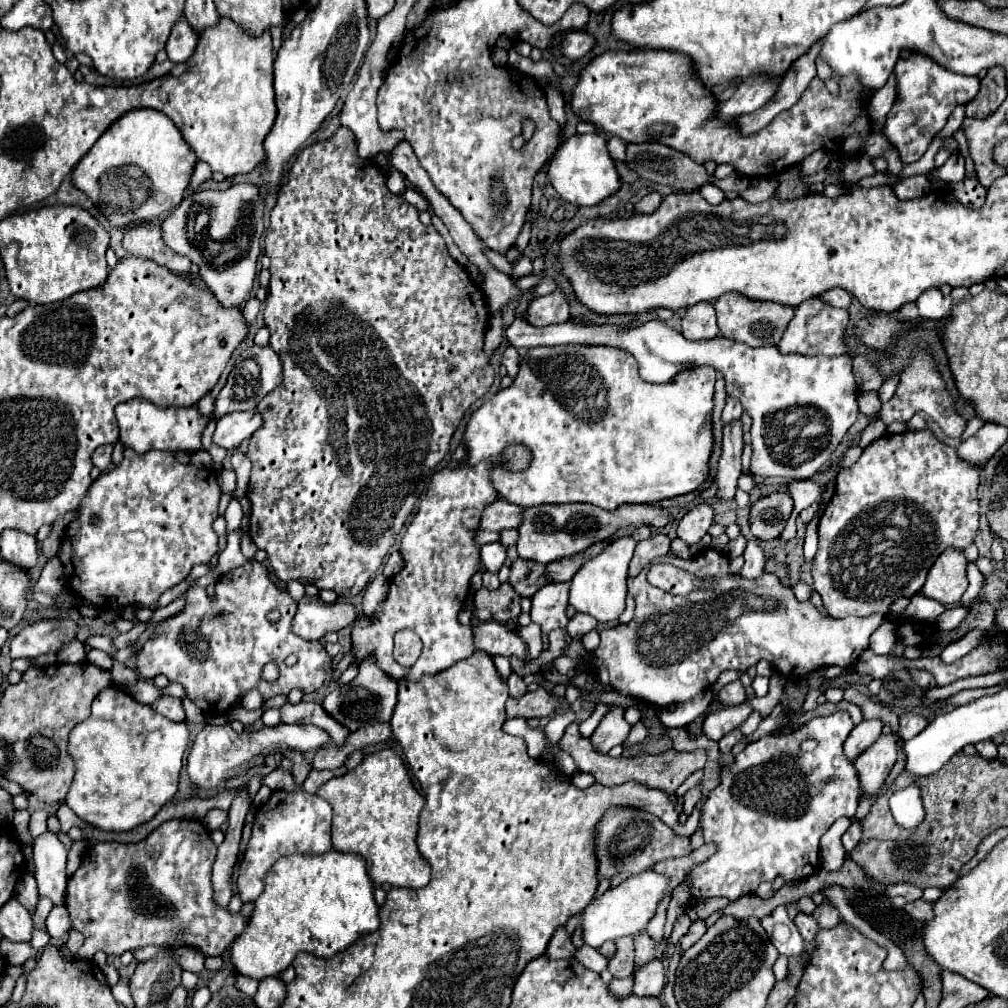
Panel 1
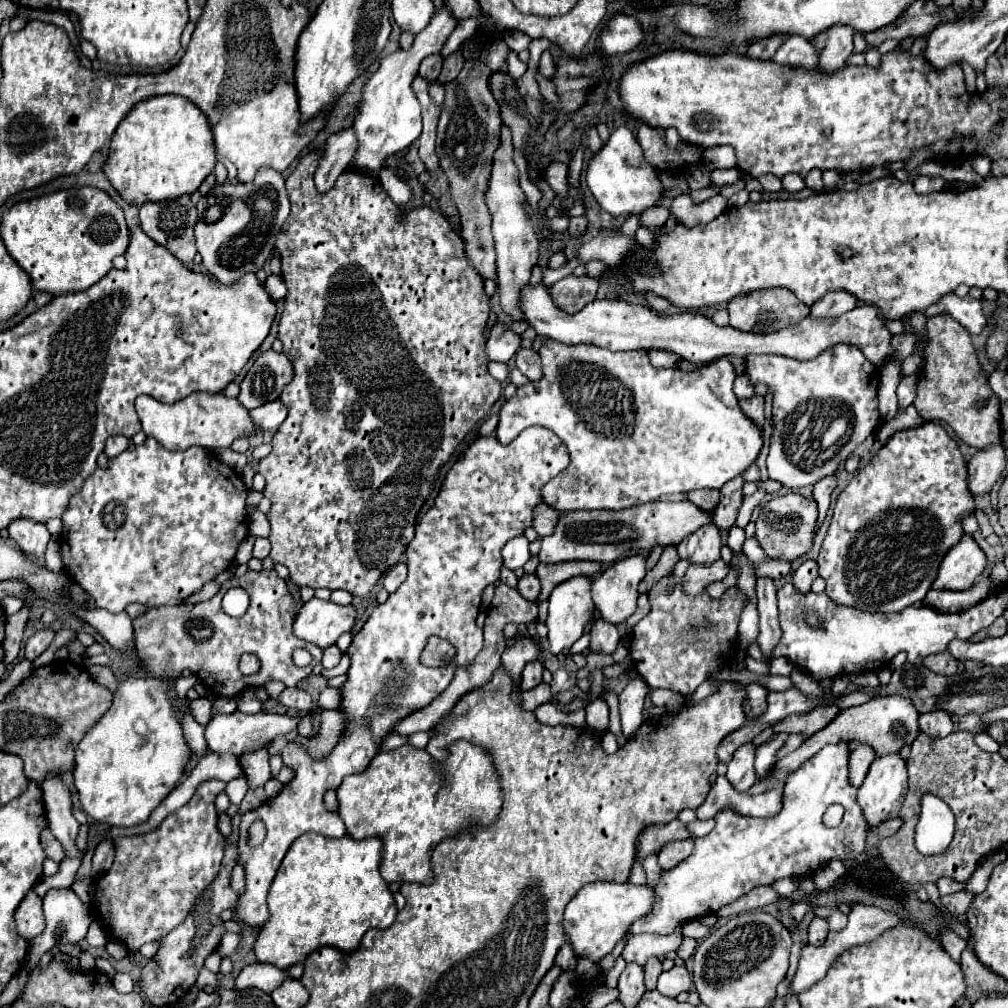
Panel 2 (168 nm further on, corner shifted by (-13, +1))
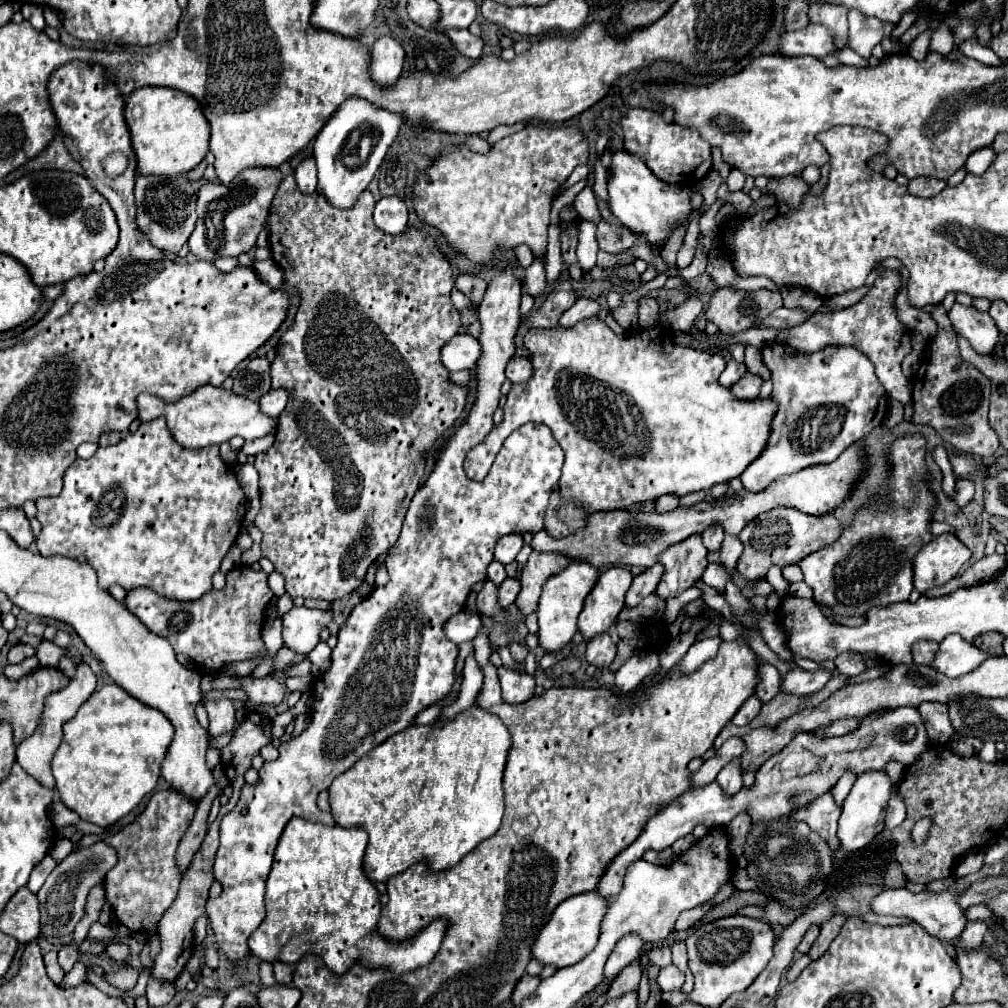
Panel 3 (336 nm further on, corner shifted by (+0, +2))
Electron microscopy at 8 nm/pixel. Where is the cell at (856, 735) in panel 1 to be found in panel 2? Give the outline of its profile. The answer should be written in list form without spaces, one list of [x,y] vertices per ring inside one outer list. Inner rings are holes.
[[[856,745],[850,753],[850,783],[860,787],[870,763],[876,759],[876,751],[870,745]]]

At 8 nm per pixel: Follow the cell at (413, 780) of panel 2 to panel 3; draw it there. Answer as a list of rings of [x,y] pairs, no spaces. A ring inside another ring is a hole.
[[[475,702],[471,708],[459,712],[453,720],[435,720],[435,722],[423,724],[423,726],[409,726],[405,732],[401,732],[397,736],[391,736],[389,740],[385,740],[383,744],[379,744],[377,748],[367,752],[361,760],[357,760],[357,764],[353,768],[349,768],[337,780],[333,780],[333,784],[329,786],[329,802],[331,802],[331,814],[333,814],[335,822],[339,826],[347,826],[347,828],[349,826],[361,826],[369,834],[369,844],[365,848],[365,858],[363,858],[365,876],[371,882],[387,882],[391,876],[397,876],[397,874],[405,872],[409,866],[413,866],[417,862],[425,862],[431,872],[439,872],[439,870],[455,866],[481,840],[493,836],[497,832],[497,828],[501,826],[501,816],[503,816],[503,810],[505,810],[503,770],[505,770],[509,748],[511,748],[511,736],[509,736],[509,730],[505,728],[505,724],[501,724],[499,716],[495,716],[491,712],[485,712]]]

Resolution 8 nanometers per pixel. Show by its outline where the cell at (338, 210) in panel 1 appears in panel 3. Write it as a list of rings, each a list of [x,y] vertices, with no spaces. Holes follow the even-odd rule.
[[[291,174],[283,178],[277,196],[271,204],[271,214],[269,214],[271,254],[273,260],[281,266],[285,274],[285,282],[301,292],[301,304],[295,316],[295,324],[289,328],[289,332],[281,336],[281,350],[277,350],[279,356],[271,364],[271,378],[273,378],[271,386],[289,388],[289,404],[285,406],[285,412],[281,412],[279,416],[277,440],[273,448],[269,448],[269,452],[265,454],[255,456],[255,468],[261,472],[261,510],[255,518],[255,526],[263,532],[263,542],[261,542],[263,556],[269,558],[275,564],[275,570],[285,576],[287,582],[285,590],[291,598],[303,596],[303,598],[319,598],[319,600],[333,602],[337,598],[351,594],[365,580],[367,568],[397,542],[411,498],[415,496],[423,480],[425,454],[435,444],[435,440],[459,418],[459,414],[465,408],[465,400],[469,392],[467,388],[455,386],[449,380],[449,372],[441,368],[441,346],[445,346],[445,342],[449,342],[453,334],[457,334],[461,328],[459,312],[449,298],[449,292],[453,288],[449,262],[439,252],[439,248],[435,248],[433,240],[415,228],[409,228],[399,236],[381,232],[373,222],[373,208],[375,208],[375,198],[371,196],[369,190],[361,194],[361,200],[357,200],[357,204],[351,210],[329,208],[325,196],[301,194]]]

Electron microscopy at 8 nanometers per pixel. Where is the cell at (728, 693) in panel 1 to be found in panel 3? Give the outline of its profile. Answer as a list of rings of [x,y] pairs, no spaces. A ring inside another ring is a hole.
[[[753,694],[751,698],[747,698],[745,700],[745,704],[737,710],[737,714],[733,716],[733,724],[735,726],[747,726],[747,724],[751,724],[751,720],[759,714],[759,710],[761,710],[761,702],[757,700],[757,696]]]

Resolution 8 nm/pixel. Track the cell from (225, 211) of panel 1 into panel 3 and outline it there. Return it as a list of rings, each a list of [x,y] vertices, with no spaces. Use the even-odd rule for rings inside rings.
[[[247,168],[235,176],[229,186],[207,182],[199,190],[197,198],[197,226],[189,238],[189,250],[211,262],[217,256],[239,256],[255,246],[257,234],[263,230],[263,220],[275,198],[275,192],[283,176],[279,168]]]

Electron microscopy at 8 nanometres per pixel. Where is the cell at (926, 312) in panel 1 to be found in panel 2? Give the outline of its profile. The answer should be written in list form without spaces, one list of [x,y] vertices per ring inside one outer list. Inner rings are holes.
[[[948,293],[944,297],[940,297],[934,305],[930,305],[928,309],[924,310],[926,317],[932,315],[940,315],[946,313],[948,317],[954,317],[960,325],[964,325],[972,335],[980,333],[982,327],[986,325],[986,317],[982,313],[982,305],[976,299],[970,297],[958,297],[954,293]]]

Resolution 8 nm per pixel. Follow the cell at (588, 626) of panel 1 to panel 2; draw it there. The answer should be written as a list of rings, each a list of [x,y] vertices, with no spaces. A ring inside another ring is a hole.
[[[604,619],[594,621],[590,629],[590,651],[600,651],[600,653],[610,655],[616,649],[618,641],[620,641],[620,635],[618,635],[616,625]]]

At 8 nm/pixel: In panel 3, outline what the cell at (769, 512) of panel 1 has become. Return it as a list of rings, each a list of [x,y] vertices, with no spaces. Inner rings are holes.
[[[775,508],[773,512],[765,512],[765,516],[751,520],[739,534],[745,550],[737,562],[737,574],[747,580],[755,580],[763,578],[771,566],[783,568],[789,564],[799,564],[799,560],[803,560],[805,556],[833,544],[841,536],[843,526],[845,524],[831,514],[811,516],[791,508]]]

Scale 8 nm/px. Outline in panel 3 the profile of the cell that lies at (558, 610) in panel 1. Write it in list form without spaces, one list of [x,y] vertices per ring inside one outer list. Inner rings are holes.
[[[573,560],[569,568],[549,576],[543,584],[543,592],[539,598],[539,642],[547,652],[559,652],[577,632],[577,616],[583,608],[583,600],[593,590],[599,578],[599,570],[593,568],[587,560]]]

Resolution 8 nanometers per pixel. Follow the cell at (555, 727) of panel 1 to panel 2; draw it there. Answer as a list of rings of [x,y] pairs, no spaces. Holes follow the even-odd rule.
[[[594,699],[588,705],[586,721],[588,721],[588,727],[600,729],[600,731],[606,731],[608,729],[608,705],[606,705],[604,699]]]

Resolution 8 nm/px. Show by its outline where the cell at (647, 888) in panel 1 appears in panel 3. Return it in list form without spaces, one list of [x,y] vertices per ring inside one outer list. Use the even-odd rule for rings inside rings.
[[[585,892],[585,894],[571,896],[569,900],[563,900],[555,908],[551,920],[537,934],[531,946],[531,952],[533,952],[531,956],[543,966],[567,968],[577,964],[579,960],[583,960],[583,956],[587,956],[595,948],[599,926],[605,916],[605,908],[607,908],[607,900],[603,896],[597,896],[597,892]]]

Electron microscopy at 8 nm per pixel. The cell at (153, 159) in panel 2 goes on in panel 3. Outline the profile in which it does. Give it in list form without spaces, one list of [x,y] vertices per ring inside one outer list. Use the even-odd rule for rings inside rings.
[[[163,86],[137,88],[125,104],[127,126],[133,134],[137,172],[141,176],[175,176],[195,168],[209,152],[211,128],[199,102],[185,92]]]

